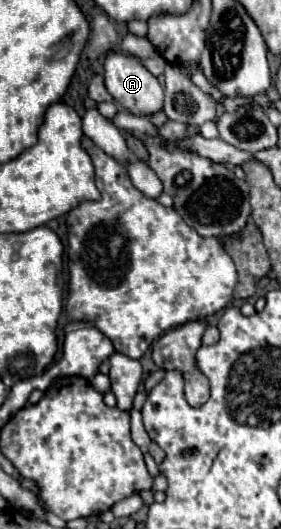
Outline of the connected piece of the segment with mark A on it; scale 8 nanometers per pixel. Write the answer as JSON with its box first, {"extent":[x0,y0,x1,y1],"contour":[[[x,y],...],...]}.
{"extent":[104,52,164,114],"contour":[[[108,52],[104,58],[104,84],[106,90],[118,100],[124,108],[128,108],[132,114],[154,114],[162,110],[164,102],[164,88],[158,82],[158,78],[136,58],[130,54],[120,54],[120,52]]]}

